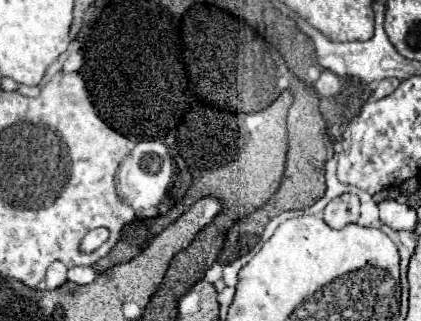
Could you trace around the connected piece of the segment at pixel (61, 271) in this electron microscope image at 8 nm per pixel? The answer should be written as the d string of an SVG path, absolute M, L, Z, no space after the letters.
M52 262L48 272L46 272L46 286L48 286L48 290L56 290L62 284L66 284L68 282L66 272L68 272L68 268L62 262Z

